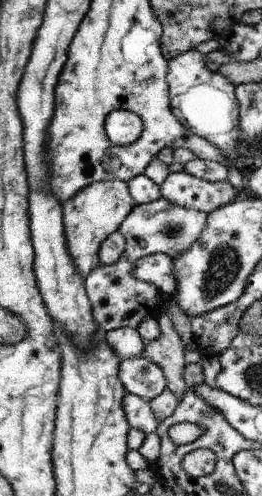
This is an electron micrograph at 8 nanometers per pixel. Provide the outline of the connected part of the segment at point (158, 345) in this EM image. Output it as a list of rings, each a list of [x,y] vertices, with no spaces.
[[[167,312],[157,320],[160,324],[160,338],[148,342],[142,355],[164,370],[168,382],[167,389],[170,389],[171,393],[181,401],[188,391],[183,379],[184,367],[187,364],[184,346]]]

